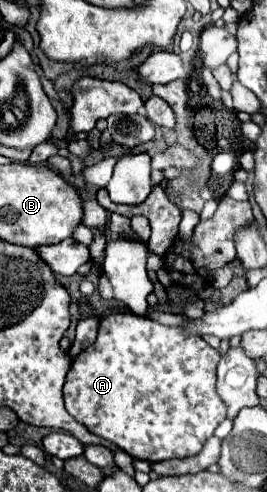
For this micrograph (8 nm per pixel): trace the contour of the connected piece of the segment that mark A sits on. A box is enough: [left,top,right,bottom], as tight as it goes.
[63,313,225,463]

